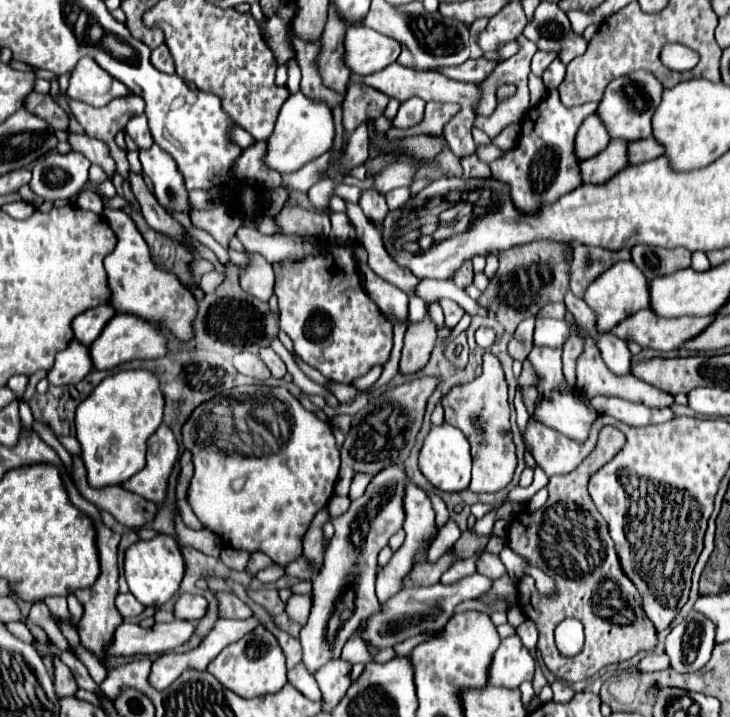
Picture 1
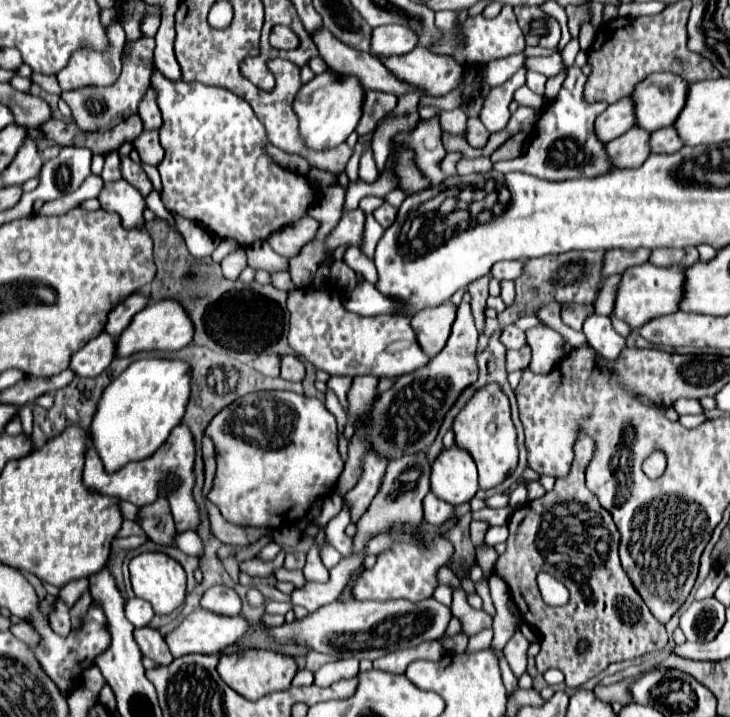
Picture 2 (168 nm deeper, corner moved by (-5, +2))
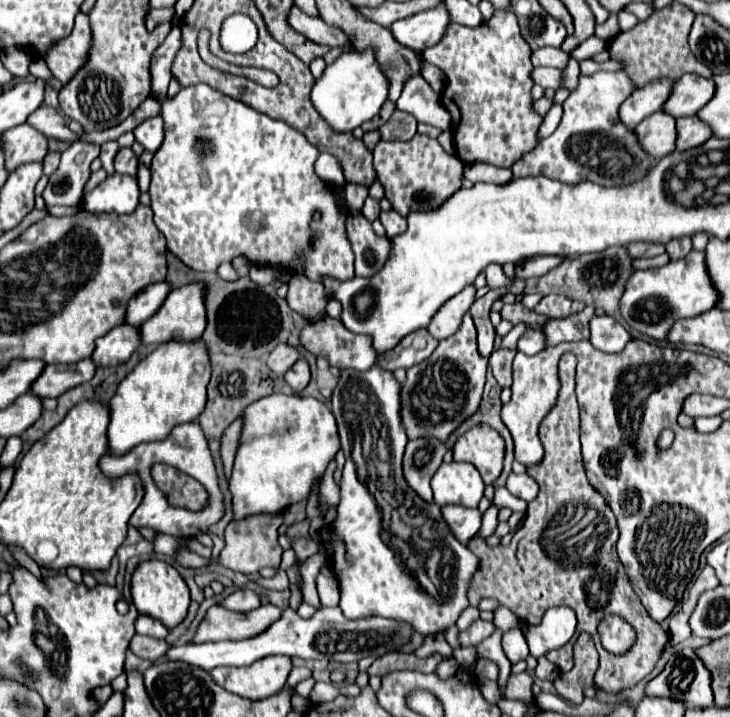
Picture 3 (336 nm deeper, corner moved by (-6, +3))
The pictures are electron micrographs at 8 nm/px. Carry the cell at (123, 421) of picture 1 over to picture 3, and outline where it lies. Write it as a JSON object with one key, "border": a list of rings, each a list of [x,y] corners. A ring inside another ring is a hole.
{"border":[[[168,341],[154,349],[118,385],[118,391],[110,401],[110,451],[114,455],[124,455],[142,441],[164,439],[178,423],[194,421],[206,407],[210,371],[210,357],[204,341]]]}

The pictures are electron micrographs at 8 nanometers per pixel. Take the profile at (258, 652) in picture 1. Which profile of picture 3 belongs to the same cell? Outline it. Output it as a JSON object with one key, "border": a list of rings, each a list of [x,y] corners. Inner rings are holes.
{"border":[[[268,655],[246,667],[216,667],[210,675],[228,693],[258,701],[278,693],[286,685],[290,669],[290,657]]]}

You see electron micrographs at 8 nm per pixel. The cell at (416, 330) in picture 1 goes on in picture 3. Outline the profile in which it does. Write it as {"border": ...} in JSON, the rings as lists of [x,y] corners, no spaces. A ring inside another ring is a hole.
{"border":[[[468,285],[464,287],[458,295],[454,295],[454,299],[446,301],[446,307],[440,307],[438,313],[432,317],[430,325],[426,327],[430,331],[430,335],[438,341],[450,337],[452,333],[458,331],[464,313],[470,309],[470,305],[476,301],[476,287]]]}

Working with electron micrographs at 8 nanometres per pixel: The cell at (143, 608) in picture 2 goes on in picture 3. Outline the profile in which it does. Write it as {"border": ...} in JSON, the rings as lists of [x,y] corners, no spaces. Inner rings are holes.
{"border":[[[140,615],[136,619],[136,631],[140,635],[148,635],[154,639],[166,639],[166,635],[168,635],[166,627],[162,627],[162,623],[158,623],[156,619],[150,619],[148,615]]]}

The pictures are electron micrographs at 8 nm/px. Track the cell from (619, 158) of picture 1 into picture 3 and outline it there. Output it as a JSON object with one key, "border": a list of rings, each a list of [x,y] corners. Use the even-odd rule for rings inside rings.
{"border":[[[666,111],[646,117],[634,131],[642,147],[656,159],[666,157],[676,149],[676,117],[668,115]]]}

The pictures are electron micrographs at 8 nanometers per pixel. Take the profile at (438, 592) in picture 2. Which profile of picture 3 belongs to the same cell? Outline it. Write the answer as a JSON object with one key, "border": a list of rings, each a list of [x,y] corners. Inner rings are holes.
{"border":[[[441,631],[440,633],[426,636],[422,646],[415,650],[415,655],[419,658],[424,658],[434,653],[439,653],[446,658],[452,658],[453,649],[445,640],[445,633],[446,631]]]}

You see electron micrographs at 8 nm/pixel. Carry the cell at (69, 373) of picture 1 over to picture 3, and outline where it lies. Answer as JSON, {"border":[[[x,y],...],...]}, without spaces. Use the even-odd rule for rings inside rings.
{"border":[[[122,323],[114,327],[110,333],[106,333],[102,339],[98,339],[92,359],[98,367],[120,365],[120,363],[126,363],[140,345],[142,345],[142,339],[140,339],[138,327]]]}

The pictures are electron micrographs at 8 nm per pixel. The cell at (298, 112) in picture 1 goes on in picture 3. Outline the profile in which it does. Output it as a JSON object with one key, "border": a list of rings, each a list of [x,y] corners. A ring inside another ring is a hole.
{"border":[[[374,49],[366,51],[350,51],[340,55],[332,65],[326,67],[324,75],[316,81],[312,89],[312,103],[316,111],[326,119],[334,131],[354,131],[364,121],[378,115],[382,105],[388,101],[388,87],[390,81],[380,69],[380,63],[376,61]]]}

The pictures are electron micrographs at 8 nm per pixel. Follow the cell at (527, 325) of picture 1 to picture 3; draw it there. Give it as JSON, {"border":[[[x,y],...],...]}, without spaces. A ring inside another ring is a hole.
{"border":[[[496,349],[490,359],[488,359],[488,365],[492,369],[492,375],[496,377],[498,385],[504,389],[504,387],[510,387],[512,385],[512,359],[514,359],[514,351],[508,351],[508,349]]]}

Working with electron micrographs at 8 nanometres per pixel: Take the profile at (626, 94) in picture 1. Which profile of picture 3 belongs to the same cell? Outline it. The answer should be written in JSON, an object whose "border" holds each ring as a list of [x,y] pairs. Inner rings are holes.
{"border":[[[684,75],[682,79],[674,81],[674,91],[670,99],[664,103],[664,111],[674,117],[696,115],[712,97],[714,97],[714,79]]]}

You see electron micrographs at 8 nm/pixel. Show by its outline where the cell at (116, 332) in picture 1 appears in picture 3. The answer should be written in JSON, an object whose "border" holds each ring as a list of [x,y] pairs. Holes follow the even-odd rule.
{"border":[[[188,283],[172,289],[162,307],[150,317],[150,321],[140,325],[140,335],[144,345],[166,343],[166,341],[196,341],[206,329],[206,283]]]}

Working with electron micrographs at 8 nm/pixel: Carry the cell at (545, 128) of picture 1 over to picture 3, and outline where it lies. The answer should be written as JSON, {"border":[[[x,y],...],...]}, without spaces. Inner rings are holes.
{"border":[[[598,71],[594,75],[582,75],[580,77],[580,85],[578,89],[574,89],[570,93],[570,97],[564,101],[564,115],[562,121],[558,125],[558,129],[540,141],[540,145],[530,151],[530,155],[524,155],[524,159],[520,163],[514,163],[514,175],[516,177],[548,177],[566,185],[578,185],[582,181],[594,181],[602,187],[622,187],[622,185],[630,185],[636,181],[642,181],[650,169],[656,165],[656,159],[646,153],[642,149],[642,145],[638,143],[638,137],[634,135],[634,131],[630,127],[626,127],[620,117],[618,117],[618,109],[622,105],[624,99],[628,99],[634,93],[636,85],[634,81],[624,73],[606,73],[606,71]]]}

